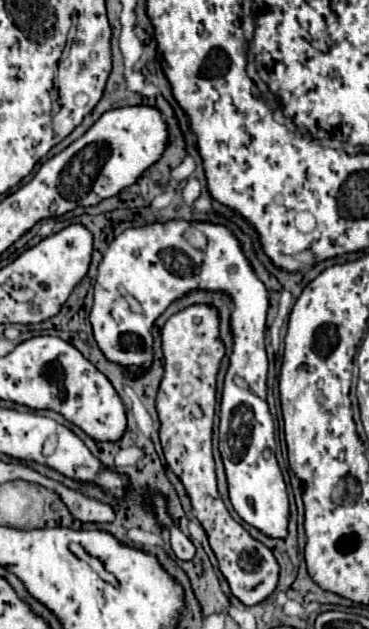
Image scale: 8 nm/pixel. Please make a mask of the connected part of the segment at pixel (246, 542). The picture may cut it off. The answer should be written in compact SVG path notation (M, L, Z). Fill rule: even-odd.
M192 305L172 315L162 327L162 351L164 375L156 397L156 411L166 463L182 481L192 503L192 515L202 523L208 543L218 559L218 567L234 597L238 597L244 605L256 605L276 589L278 561L264 543L256 541L240 523L232 519L218 493L212 434L216 373L224 357L224 345L218 339L216 309L208 305Z

